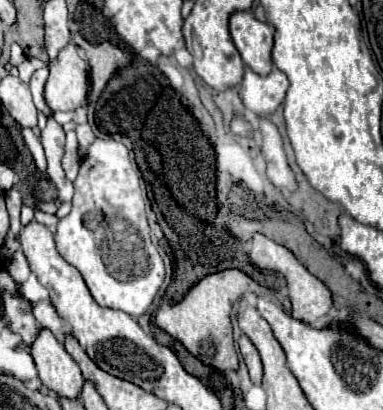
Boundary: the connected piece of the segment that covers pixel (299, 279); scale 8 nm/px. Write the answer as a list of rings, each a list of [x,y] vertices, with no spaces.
[[[254,235],[252,239],[252,251],[250,251],[250,257],[252,257],[252,263],[260,269],[270,269],[270,271],[278,271],[286,277],[286,283],[288,283],[288,295],[290,295],[290,301],[292,301],[292,317],[294,319],[300,319],[304,323],[316,323],[320,319],[324,319],[330,309],[332,309],[332,293],[330,289],[318,279],[314,277],[296,257],[290,249],[286,249],[284,245],[268,239],[266,235]]]

